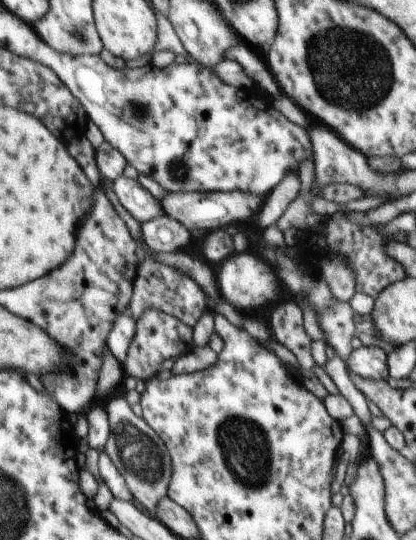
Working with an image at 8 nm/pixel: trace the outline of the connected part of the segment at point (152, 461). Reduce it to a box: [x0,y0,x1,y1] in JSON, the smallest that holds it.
[105,397,173,518]

